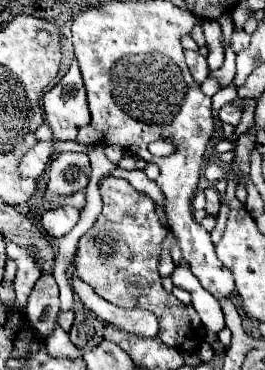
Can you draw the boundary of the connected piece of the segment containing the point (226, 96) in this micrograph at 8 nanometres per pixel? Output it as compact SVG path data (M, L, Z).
M230 82L230 84L224 86L224 88L220 88L220 90L212 96L212 110L214 110L214 118L216 118L216 124L218 124L218 126L220 126L220 120L218 120L216 112L218 112L224 104L232 102L236 96L238 96L238 86L236 86L234 82Z

